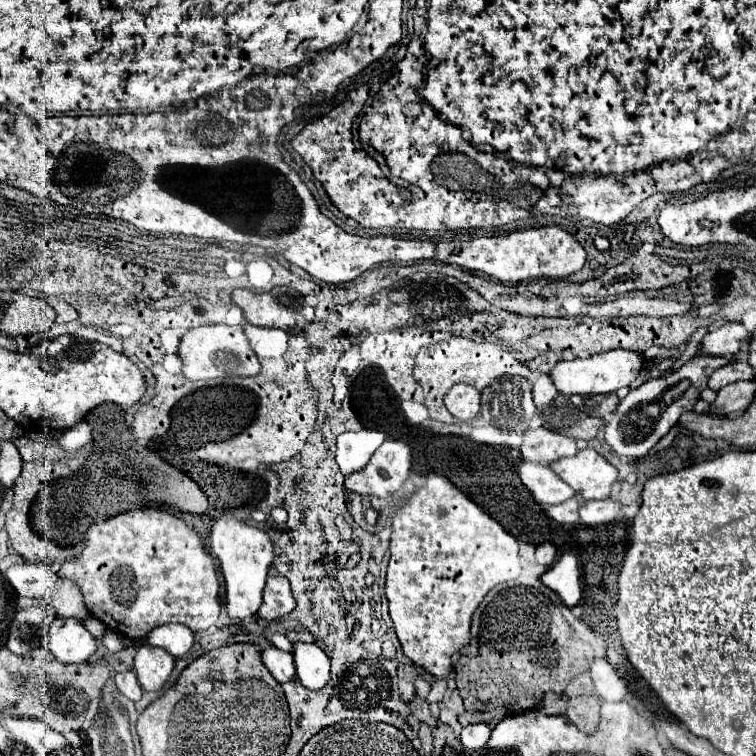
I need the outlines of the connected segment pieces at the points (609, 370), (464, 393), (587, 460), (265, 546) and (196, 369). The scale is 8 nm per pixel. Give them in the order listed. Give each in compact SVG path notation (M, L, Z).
M614 350L614 352L602 352L602 354L596 354L596 356L588 356L588 358L574 358L574 360L558 362L556 366L550 368L548 376L552 378L556 390L564 396L608 394L608 392L616 392L624 386L630 386L642 370L644 370L642 354L628 352L628 350Z
M456 384L444 396L444 404L454 418L470 422L480 412L480 392L468 384Z
M586 448L572 458L560 458L550 468L584 500L606 500L610 486L618 480L618 470L596 450Z
M218 518L214 520L210 530L210 552L220 560L220 568L224 574L228 616L234 620L246 620L254 616L262 604L262 588L274 560L268 534L236 518Z
M198 326L188 330L180 342L180 358L184 362L184 376L188 380L208 380L226 376L256 376L260 372L260 362L252 350L244 326Z

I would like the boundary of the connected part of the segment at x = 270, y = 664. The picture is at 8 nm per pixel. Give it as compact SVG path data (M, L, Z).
M266 648L262 652L262 660L266 664L266 668L270 670L270 674L280 682L292 682L296 678L296 664L294 664L294 654L292 652L284 652L278 648Z

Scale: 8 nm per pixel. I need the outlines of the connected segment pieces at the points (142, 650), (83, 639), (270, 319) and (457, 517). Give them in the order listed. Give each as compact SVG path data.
M142 644L134 656L134 670L142 690L158 692L174 670L174 658L160 648Z
M54 618L48 626L48 648L62 664L82 664L96 650L96 638L76 618Z
M276 286L270 292L254 292L254 290L234 290L232 300L244 310L244 316L254 326L280 328L288 334L300 334L312 320L314 308L304 302L304 296L290 286Z
M431 472L427 475L426 484L418 488L412 498L394 514L390 554L392 558L386 576L386 598L402 652L426 672L446 678L450 674L452 654L470 644L472 614L484 596L496 584L518 578L518 542L502 528L502 524L468 500L450 480Z

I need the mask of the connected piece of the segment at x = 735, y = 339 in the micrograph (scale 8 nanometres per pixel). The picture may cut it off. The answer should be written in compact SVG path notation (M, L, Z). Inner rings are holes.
M728 322L716 330L710 330L702 342L700 342L700 350L704 356L722 356L722 358L732 358L742 342L750 338L750 332L738 324L738 322Z

